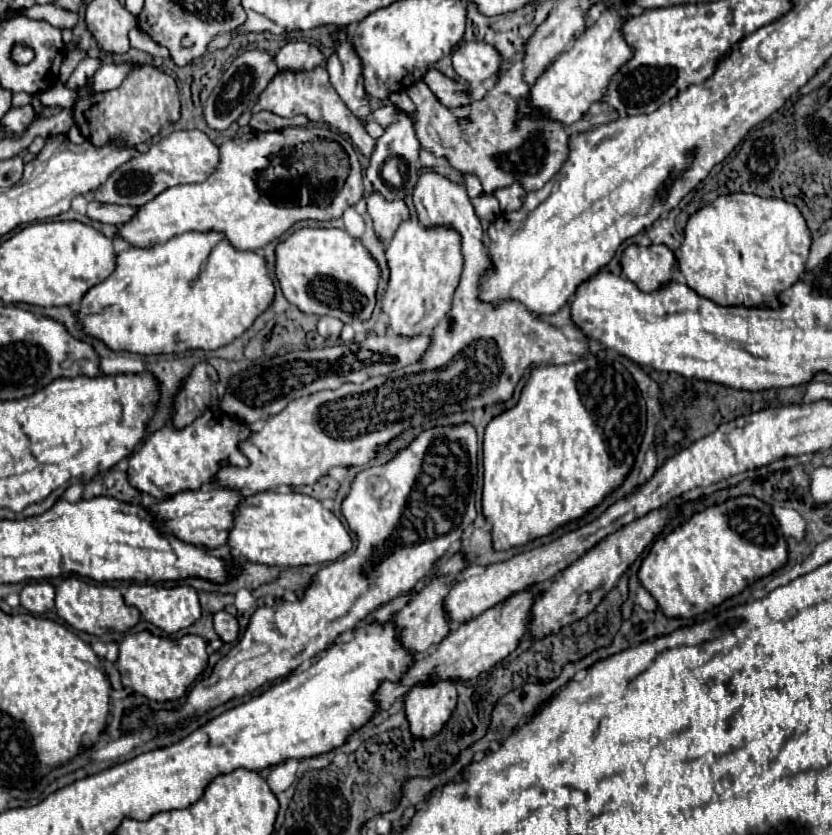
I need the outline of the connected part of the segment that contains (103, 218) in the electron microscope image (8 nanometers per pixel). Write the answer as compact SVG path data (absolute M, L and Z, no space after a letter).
M90 202L88 204L88 216L92 220L98 222L106 222L106 224L126 224L130 222L130 218L134 218L134 214L138 212L138 208L134 206L118 206L118 204L102 204L102 202Z

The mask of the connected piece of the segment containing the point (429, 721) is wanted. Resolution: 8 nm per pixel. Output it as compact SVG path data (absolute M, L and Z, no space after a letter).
M418 684L406 696L406 718L414 738L432 738L450 720L456 706L456 684Z

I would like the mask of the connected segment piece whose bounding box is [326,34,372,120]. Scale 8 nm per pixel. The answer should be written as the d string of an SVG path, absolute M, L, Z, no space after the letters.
M336 34L338 48L328 58L326 70L330 72L330 82L342 102L354 112L358 120L366 120L372 114L366 90L362 86L362 64L354 48L348 44L344 34Z

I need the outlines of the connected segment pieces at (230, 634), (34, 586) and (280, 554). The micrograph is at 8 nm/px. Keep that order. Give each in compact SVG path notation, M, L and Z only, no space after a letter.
M216 612L214 614L214 628L216 628L216 634L224 640L224 642L236 642L238 640L238 634L240 634L240 624L238 620L228 614L228 612Z
M28 582L20 592L22 606L32 614L54 610L54 586L48 582Z
M260 492L248 496L234 516L234 530L230 532L230 554L244 556L256 564L292 568L302 564L334 562L352 546L352 536L338 516L322 506L320 500L306 494L278 494Z

